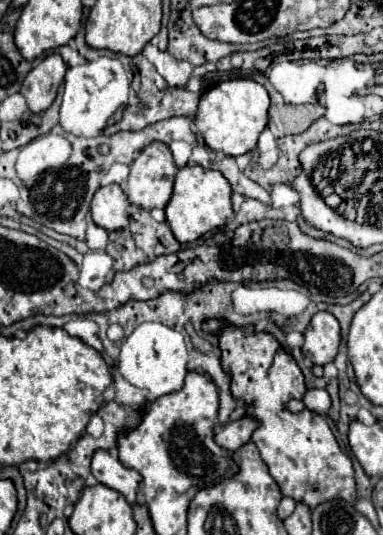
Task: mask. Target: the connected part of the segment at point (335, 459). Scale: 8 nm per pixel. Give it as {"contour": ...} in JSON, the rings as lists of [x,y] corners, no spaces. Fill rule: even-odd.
{"contour":[[[208,320],[204,328],[210,332],[224,328],[224,336],[220,336],[222,368],[232,374],[234,398],[244,402],[248,406],[248,416],[254,416],[260,422],[252,442],[258,446],[262,460],[270,468],[282,494],[306,504],[310,510],[336,498],[354,502],[356,482],[352,460],[340,450],[328,422],[310,410],[298,414],[286,410],[288,400],[302,400],[306,392],[304,376],[294,358],[266,332],[246,334],[242,328],[220,324],[220,320]]]}

